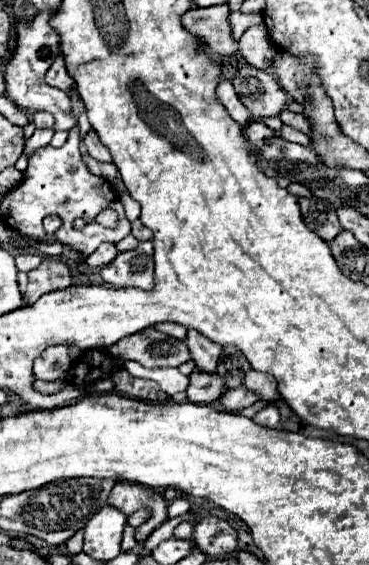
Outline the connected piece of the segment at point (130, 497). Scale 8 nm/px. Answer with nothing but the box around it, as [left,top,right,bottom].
[108,483,168,541]

